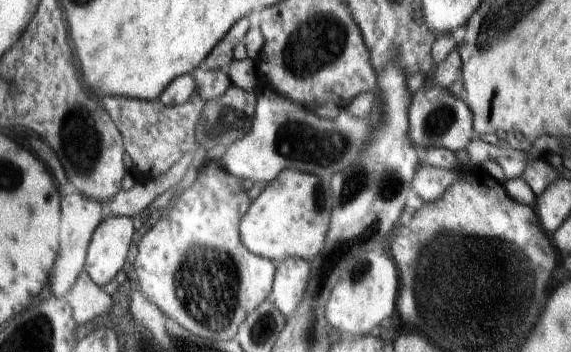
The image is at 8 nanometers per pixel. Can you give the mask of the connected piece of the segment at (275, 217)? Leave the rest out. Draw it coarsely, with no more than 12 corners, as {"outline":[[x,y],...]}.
{"outline":[[283,170],[241,216],[251,253],[309,262],[331,219],[327,179]]}

